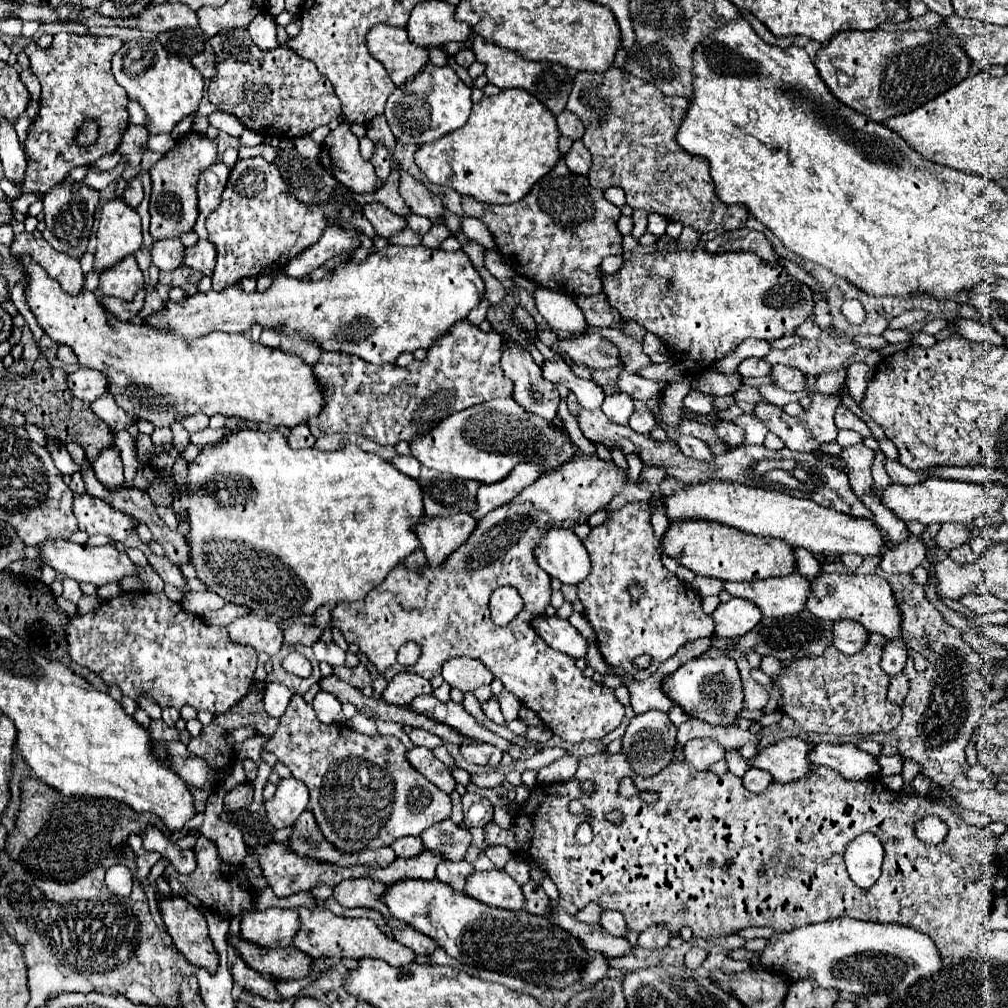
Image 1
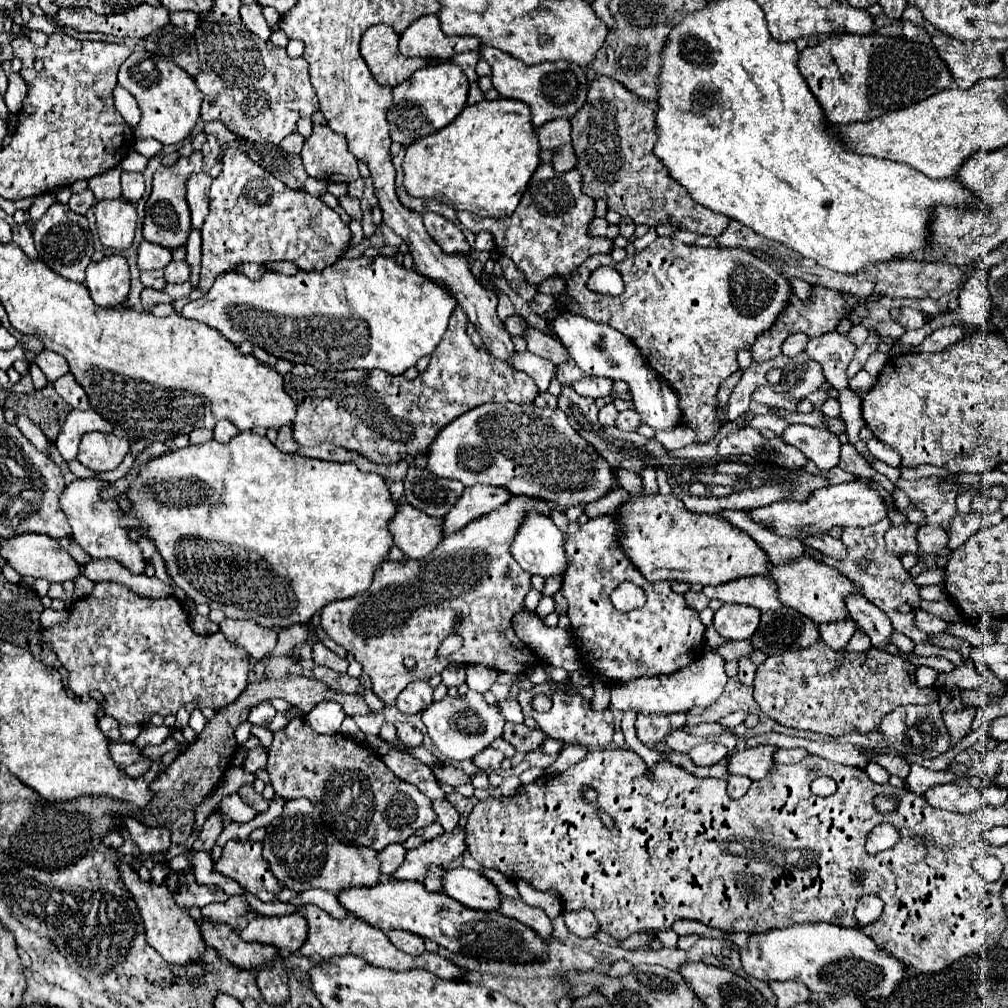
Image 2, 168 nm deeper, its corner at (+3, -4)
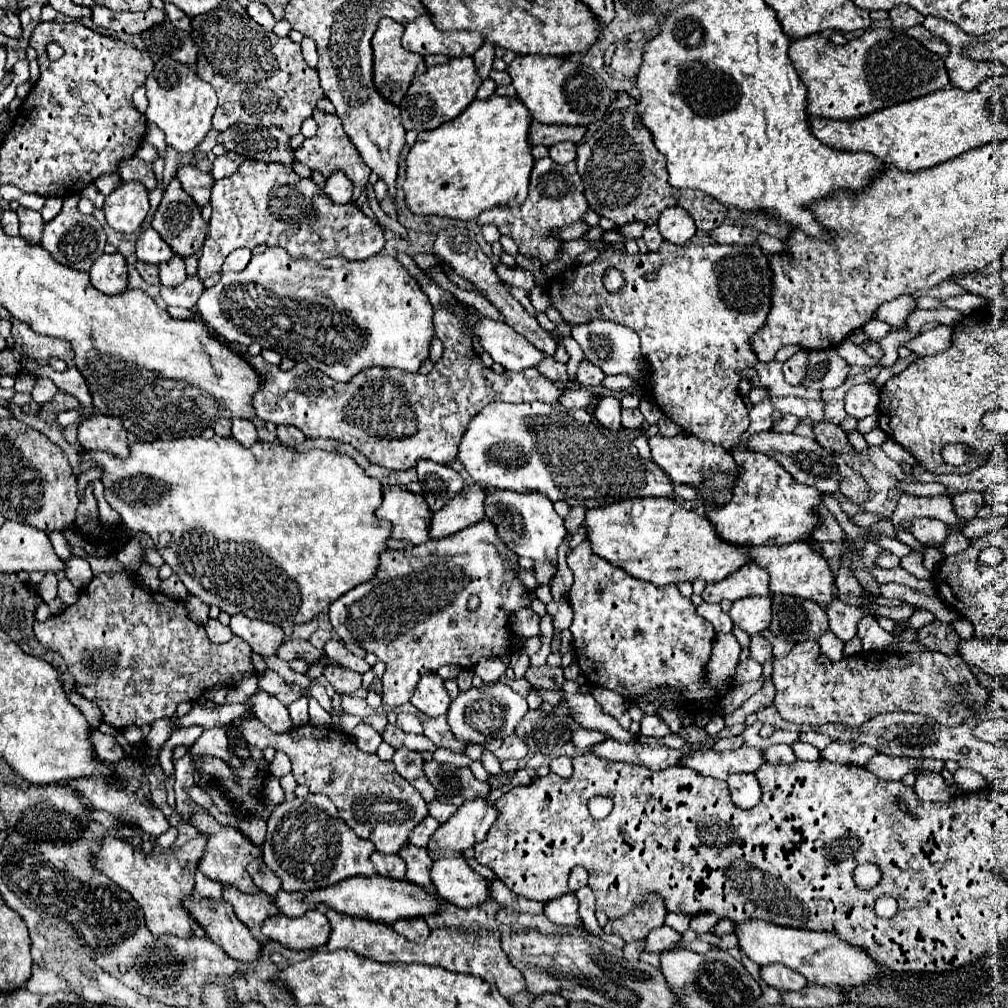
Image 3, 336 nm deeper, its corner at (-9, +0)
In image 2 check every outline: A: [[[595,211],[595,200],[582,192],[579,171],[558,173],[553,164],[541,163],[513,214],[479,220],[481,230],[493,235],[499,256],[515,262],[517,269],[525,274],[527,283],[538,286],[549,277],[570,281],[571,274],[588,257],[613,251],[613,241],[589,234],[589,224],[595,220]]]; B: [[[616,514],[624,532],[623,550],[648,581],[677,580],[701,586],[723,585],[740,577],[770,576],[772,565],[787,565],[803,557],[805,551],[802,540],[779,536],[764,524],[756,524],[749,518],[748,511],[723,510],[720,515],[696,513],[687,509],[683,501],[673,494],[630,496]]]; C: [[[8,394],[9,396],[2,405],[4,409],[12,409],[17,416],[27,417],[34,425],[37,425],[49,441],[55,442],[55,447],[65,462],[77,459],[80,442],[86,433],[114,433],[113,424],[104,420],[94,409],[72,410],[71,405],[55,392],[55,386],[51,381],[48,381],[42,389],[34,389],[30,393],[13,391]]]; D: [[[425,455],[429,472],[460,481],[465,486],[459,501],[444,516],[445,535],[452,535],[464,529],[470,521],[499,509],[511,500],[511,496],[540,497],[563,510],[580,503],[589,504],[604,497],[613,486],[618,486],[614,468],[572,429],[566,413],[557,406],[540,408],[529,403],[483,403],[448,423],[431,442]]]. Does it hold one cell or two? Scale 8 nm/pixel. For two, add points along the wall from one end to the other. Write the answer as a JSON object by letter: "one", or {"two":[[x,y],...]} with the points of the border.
{"A":"one","B":{"two":[[719,515],[729,520],[754,539],[772,564]]},"C":{"two":[[72,410],[63,421],[55,441]]},"D":{"two":[[465,486],[475,483],[502,486],[512,495]]}}

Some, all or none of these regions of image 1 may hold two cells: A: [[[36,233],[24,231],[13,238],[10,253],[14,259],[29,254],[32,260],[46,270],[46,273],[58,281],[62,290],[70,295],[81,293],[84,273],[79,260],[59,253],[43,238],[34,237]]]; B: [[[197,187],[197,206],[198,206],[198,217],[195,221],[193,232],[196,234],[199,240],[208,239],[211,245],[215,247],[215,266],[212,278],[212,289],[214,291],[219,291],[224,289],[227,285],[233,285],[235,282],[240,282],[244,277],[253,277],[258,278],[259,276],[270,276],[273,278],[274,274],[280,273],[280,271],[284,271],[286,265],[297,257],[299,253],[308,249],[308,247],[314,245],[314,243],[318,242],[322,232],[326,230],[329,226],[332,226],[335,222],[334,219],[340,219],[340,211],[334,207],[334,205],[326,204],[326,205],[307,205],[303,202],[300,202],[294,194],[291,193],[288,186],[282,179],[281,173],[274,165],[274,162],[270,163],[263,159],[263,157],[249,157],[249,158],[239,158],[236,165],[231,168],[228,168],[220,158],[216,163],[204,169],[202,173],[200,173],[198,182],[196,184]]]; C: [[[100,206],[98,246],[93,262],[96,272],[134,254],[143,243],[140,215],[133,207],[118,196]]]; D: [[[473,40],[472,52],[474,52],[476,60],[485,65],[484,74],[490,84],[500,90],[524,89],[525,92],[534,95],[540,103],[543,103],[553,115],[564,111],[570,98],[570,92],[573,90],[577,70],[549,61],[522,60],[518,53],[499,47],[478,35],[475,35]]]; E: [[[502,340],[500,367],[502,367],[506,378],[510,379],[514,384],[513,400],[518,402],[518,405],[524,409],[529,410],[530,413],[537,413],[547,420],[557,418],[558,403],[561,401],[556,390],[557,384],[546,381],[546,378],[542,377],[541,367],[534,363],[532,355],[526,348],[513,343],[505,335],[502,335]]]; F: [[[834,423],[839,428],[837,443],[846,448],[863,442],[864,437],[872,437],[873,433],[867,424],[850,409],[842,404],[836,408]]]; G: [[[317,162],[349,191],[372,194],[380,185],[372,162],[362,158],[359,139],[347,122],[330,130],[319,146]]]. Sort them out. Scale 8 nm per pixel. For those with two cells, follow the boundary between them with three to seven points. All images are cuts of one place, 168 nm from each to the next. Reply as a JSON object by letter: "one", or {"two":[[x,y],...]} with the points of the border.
{"A":"one","B":{"two":[[231,168],[217,206],[205,219],[204,225],[208,238]]},"C":"one","D":"one","E":"one","F":{"two":[[839,430],[848,428],[857,432],[863,438]]},"G":"one"}

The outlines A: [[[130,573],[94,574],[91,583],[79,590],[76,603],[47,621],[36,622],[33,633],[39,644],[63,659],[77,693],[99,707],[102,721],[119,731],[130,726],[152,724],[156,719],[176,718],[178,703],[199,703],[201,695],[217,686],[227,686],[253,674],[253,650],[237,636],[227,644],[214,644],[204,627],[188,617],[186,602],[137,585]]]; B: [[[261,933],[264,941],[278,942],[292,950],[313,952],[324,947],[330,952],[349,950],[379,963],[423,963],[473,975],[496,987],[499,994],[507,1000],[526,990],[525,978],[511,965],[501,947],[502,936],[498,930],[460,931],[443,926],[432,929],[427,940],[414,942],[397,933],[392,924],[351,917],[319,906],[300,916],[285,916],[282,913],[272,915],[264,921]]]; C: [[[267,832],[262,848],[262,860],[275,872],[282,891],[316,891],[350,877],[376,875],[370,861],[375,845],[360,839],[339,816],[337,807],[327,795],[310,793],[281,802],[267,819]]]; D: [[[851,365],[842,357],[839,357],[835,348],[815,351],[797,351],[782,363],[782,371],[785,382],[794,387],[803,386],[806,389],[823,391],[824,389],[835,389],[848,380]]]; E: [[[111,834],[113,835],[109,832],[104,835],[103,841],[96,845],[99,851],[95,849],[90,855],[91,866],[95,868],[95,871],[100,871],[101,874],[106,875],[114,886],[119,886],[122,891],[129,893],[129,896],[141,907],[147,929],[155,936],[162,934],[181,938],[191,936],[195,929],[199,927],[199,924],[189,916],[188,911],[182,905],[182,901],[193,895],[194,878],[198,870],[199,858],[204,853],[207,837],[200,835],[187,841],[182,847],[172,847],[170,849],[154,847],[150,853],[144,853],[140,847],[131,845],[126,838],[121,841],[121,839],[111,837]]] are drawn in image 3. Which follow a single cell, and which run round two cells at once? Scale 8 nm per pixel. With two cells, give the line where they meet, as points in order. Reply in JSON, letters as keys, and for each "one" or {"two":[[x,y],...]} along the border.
{"A":"one","B":{"two":[[326,909],[325,916],[328,920],[330,933],[325,946]]},"C":"one","D":{"two":[[808,352],[807,370],[802,384]]},"E":"one"}

